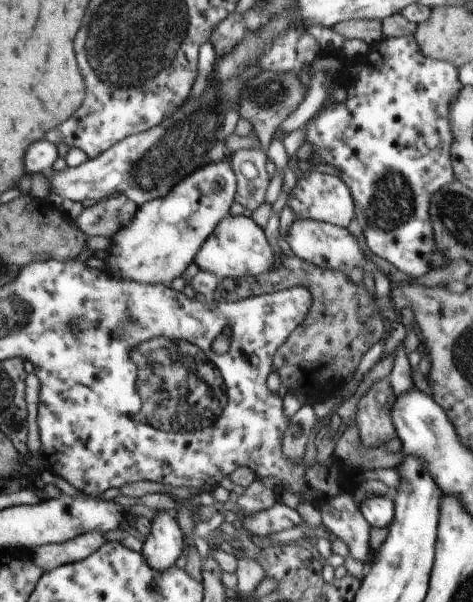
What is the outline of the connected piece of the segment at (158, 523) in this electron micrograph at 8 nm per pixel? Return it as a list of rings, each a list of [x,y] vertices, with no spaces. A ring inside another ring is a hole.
[[[156,511],[156,517],[151,520],[150,533],[143,541],[144,544],[140,552],[151,569],[154,569],[156,572],[163,572],[171,568],[175,561],[179,559],[181,551],[183,551],[185,537],[182,529],[179,527],[178,521],[171,517],[170,511]]]

